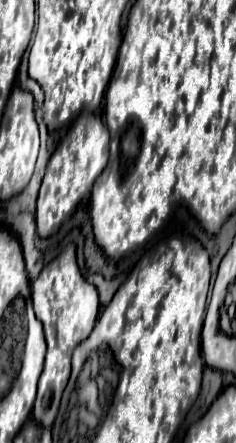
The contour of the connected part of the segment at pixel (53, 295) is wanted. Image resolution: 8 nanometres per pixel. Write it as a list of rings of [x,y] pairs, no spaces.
[[[68,243],[62,249],[62,253],[54,261],[50,261],[40,271],[40,275],[32,281],[32,303],[34,303],[36,317],[44,325],[44,335],[46,335],[46,343],[48,343],[48,353],[46,353],[46,361],[44,361],[44,371],[38,381],[38,395],[34,401],[32,415],[40,425],[52,427],[58,405],[60,405],[62,391],[70,377],[72,349],[90,335],[90,331],[96,323],[96,317],[100,313],[98,289],[90,281],[84,279],[80,267],[78,267],[78,261],[76,261],[74,243]]]

